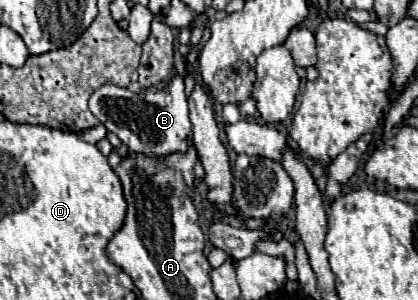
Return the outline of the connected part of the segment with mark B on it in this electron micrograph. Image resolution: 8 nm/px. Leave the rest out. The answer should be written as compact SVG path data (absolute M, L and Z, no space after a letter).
M179 75L171 77L165 89L145 91L141 97L131 97L129 89L121 89L117 85L103 85L91 95L89 109L107 127L107 131L115 133L131 151L167 157L173 153L185 153L189 149L191 121L183 89L183 77Z

